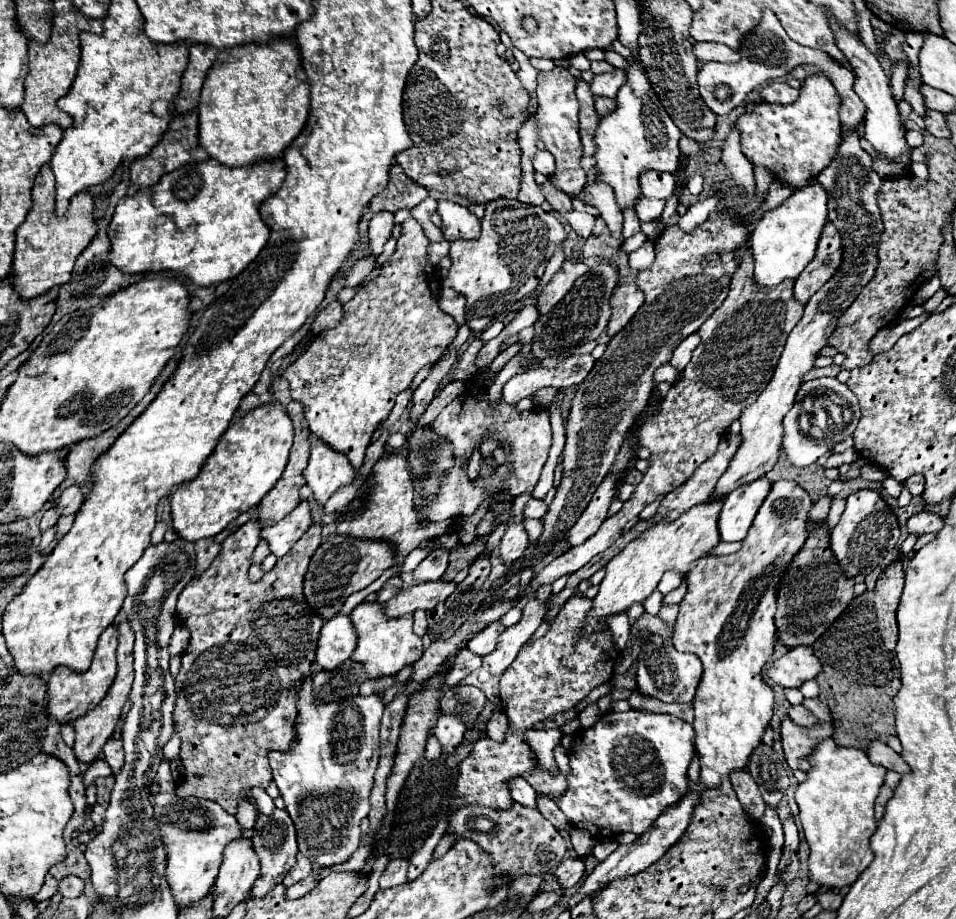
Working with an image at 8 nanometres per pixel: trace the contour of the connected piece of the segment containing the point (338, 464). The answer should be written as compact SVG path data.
M312 439L312 453L308 467L304 469L304 477L314 497L322 505L330 499L330 495L338 487L348 485L354 479L354 475L356 471L352 469L344 453L334 451L330 445L326 445L320 439Z

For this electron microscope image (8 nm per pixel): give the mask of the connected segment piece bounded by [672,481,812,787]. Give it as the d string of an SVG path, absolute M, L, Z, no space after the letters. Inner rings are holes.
M776 481L772 491L764 499L754 523L742 541L742 549L732 555L706 555L692 563L684 575L688 591L678 605L678 619L672 633L672 645L678 651L692 651L700 657L704 671L694 695L694 731L696 753L700 757L700 779L708 787L718 787L722 775L730 775L734 769L744 769L750 753L762 741L764 729L772 717L774 693L762 679L762 667L774 653L776 625L774 613L778 607L778 585L784 571L802 549L808 533L808 511L812 507L810 495L794 481Z

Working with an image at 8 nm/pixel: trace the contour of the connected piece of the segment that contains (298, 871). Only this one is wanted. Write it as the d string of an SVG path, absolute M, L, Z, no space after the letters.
M298 853L298 861L296 861L296 865L292 867L290 875L286 877L286 885L294 885L294 883L306 879L310 873L312 873L312 863L310 863L310 859L304 857L302 853Z

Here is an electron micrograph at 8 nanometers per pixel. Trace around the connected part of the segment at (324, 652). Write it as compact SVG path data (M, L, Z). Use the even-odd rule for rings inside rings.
M336 615L332 619L326 619L316 649L318 669L326 671L336 669L352 655L354 647L356 647L356 635L350 617Z

